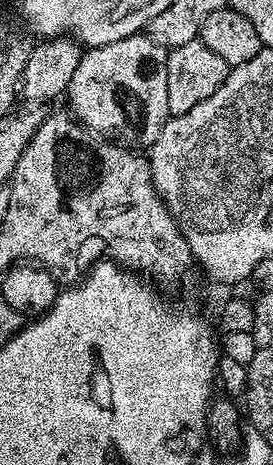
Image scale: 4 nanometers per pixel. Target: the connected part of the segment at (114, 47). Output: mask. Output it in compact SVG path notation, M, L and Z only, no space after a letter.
M144 33L112 41L103 47L89 48L76 66L68 88L71 107L69 110L74 118L90 130L97 131L98 134L105 135L131 149L153 147L164 129L166 120L171 118L168 109L167 54L167 48Z

